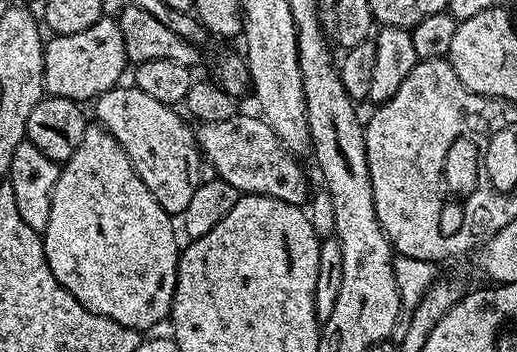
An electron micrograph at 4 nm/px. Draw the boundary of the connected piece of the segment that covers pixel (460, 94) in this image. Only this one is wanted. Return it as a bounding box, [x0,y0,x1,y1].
[365,58,480,263]

